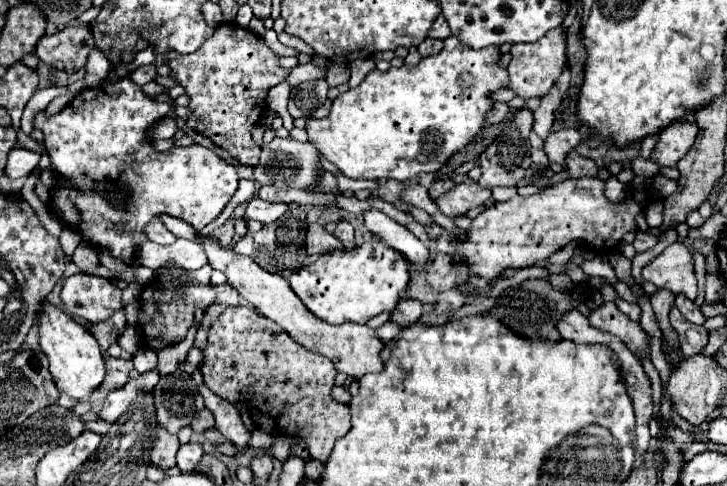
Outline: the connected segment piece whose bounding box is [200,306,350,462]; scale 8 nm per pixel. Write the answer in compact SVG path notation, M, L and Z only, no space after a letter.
M248 306L226 308L218 316L218 320L212 322L200 372L204 376L204 384L218 396L232 402L236 408L240 406L240 402L246 402L246 410L250 412L252 422L262 432L304 440L310 456L320 462L328 460L334 442L350 430L350 408L332 398L332 388L336 386L334 380L338 374L332 360L296 344L278 324Z

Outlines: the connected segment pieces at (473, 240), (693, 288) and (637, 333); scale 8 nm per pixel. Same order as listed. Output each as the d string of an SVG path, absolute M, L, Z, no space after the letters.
M580 178L576 180L564 180L556 186L550 186L534 196L514 196L506 202L494 202L490 208L482 210L470 224L470 230L466 232L466 238L460 244L460 250L456 252L454 262L464 262L472 276L480 276L486 280L496 280L504 270L520 270L528 266L536 266L544 260L548 260L554 252L564 248L572 240L584 240L592 250L596 252L610 252L620 242L622 236L630 230L636 230L636 216L642 214L646 202L644 192L628 194L626 204L612 204L604 196L604 182L598 178Z
M674 242L660 256L648 262L642 270L642 278L656 284L658 288L668 288L674 294L684 294L692 302L698 296L692 254L682 242Z
M614 302L602 304L590 314L590 324L598 330L618 336L634 354L648 356L648 334L640 328L638 322L632 322L622 314Z

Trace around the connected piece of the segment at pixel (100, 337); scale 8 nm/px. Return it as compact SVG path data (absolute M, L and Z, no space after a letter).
M124 310L114 312L114 316L110 316L110 320L98 322L98 324L90 324L88 330L94 334L94 338L98 340L102 350L108 350L116 338L120 336L120 332L126 328L126 318L124 318Z

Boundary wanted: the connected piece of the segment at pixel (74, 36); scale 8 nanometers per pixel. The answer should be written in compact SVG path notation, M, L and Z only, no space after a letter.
M70 26L58 34L42 36L36 44L36 56L44 64L62 62L66 74L78 72L86 66L88 52L94 48L94 36L88 26Z

